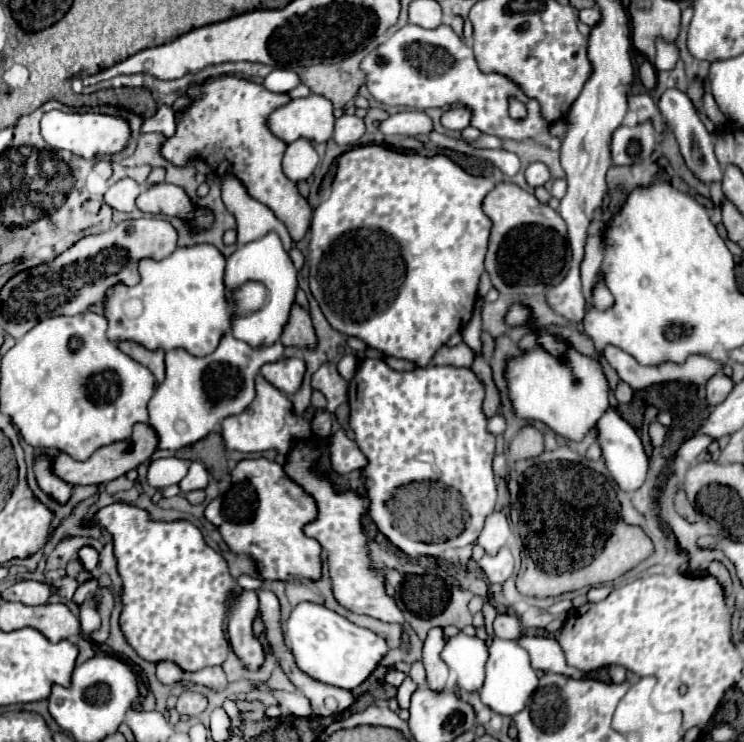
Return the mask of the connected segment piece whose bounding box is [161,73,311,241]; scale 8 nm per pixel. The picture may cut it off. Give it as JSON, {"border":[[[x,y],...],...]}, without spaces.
{"border":[[[231,73],[191,85],[187,97],[189,103],[175,111],[175,135],[161,143],[161,157],[179,169],[193,165],[193,161],[203,161],[217,177],[231,175],[241,179],[249,195],[267,205],[285,223],[291,239],[301,241],[309,229],[311,207],[299,195],[297,185],[285,179],[281,159],[287,143],[273,135],[267,125],[269,115],[287,105],[291,97],[287,93],[271,93],[263,85]]]}

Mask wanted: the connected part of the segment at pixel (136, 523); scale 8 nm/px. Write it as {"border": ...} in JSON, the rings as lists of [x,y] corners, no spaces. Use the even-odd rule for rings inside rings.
{"border":[[[111,503],[99,509],[83,525],[107,529],[113,537],[113,553],[123,583],[123,607],[119,625],[125,641],[137,651],[137,655],[151,663],[173,661],[189,673],[201,671],[203,667],[223,665],[223,661],[227,659],[225,619],[227,613],[233,609],[233,599],[237,597],[237,581],[231,577],[223,555],[213,551],[203,541],[201,531],[187,519],[153,521],[145,509],[129,503]],[[225,597],[231,597],[231,603],[227,607],[223,607]]]}

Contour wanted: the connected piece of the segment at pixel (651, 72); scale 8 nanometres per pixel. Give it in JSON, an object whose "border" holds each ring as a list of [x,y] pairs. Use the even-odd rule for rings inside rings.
{"border":[[[649,61],[641,63],[641,67],[639,67],[639,77],[641,77],[641,81],[643,81],[643,85],[645,85],[647,89],[653,89],[653,87],[655,87],[655,69],[653,69],[653,65],[651,65]]]}

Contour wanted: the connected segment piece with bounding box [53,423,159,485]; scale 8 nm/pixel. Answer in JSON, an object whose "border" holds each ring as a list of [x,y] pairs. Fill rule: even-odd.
{"border":[[[137,423],[133,427],[133,435],[125,441],[117,441],[105,447],[99,447],[87,461],[77,461],[65,453],[61,453],[57,459],[53,459],[53,471],[57,477],[61,477],[63,481],[67,481],[69,485],[101,485],[101,483],[109,483],[121,475],[125,475],[127,471],[135,469],[137,465],[145,463],[147,459],[151,459],[153,451],[157,449],[159,437],[155,433],[155,429],[149,423]]]}

